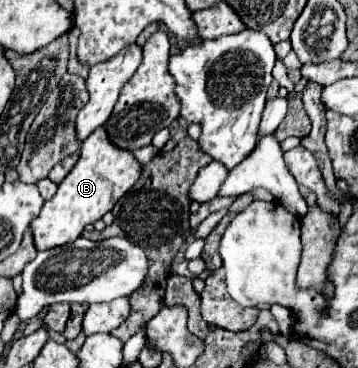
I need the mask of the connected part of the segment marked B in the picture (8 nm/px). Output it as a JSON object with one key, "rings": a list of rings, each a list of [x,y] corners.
{"rings":[[[97,127],[83,141],[81,157],[75,169],[71,169],[71,173],[59,183],[57,193],[49,201],[45,201],[41,215],[33,219],[31,229],[35,247],[43,251],[75,241],[85,225],[91,225],[93,221],[101,219],[107,211],[113,209],[117,199],[137,183],[141,171],[143,165],[135,159],[135,155],[131,151],[113,145],[109,141],[105,127]]]}

